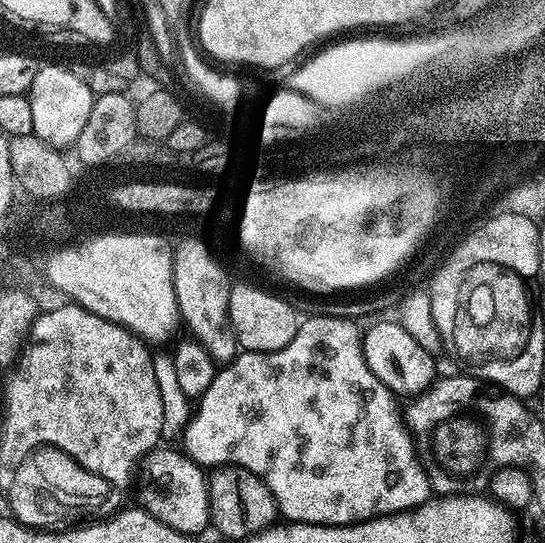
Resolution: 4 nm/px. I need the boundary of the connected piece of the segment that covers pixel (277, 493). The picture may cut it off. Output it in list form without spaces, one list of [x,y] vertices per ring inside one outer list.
[[[312,314],[307,318],[300,320],[300,325],[294,334],[294,338],[290,338],[290,342],[286,342],[286,346],[282,346],[282,350],[274,350],[273,352],[246,352],[240,350],[237,351],[233,360],[227,361],[227,363],[217,371],[213,382],[210,383],[209,389],[199,398],[198,407],[193,411],[189,419],[188,426],[182,433],[182,441],[184,440],[184,445],[182,445],[183,451],[186,453],[188,459],[201,466],[236,464],[239,468],[250,470],[250,474],[254,474],[258,479],[260,479],[260,481],[262,481],[262,483],[268,485],[268,489],[270,489],[274,494],[279,515],[283,517],[285,521],[295,522],[297,524],[361,524],[363,520],[373,520],[375,516],[392,516],[396,512],[408,512],[412,508],[417,508],[419,504],[425,504],[433,495],[432,486],[428,482],[428,475],[424,472],[424,465],[420,463],[420,457],[416,451],[416,445],[413,441],[412,433],[406,423],[405,417],[402,415],[401,409],[400,412],[396,409],[396,403],[398,403],[397,397],[370,370],[370,366],[366,362],[366,358],[364,357],[362,328],[359,328],[359,326],[356,325],[359,323],[357,323],[355,319],[347,316],[334,316],[331,314],[325,314],[325,316],[316,315],[317,314]]]

